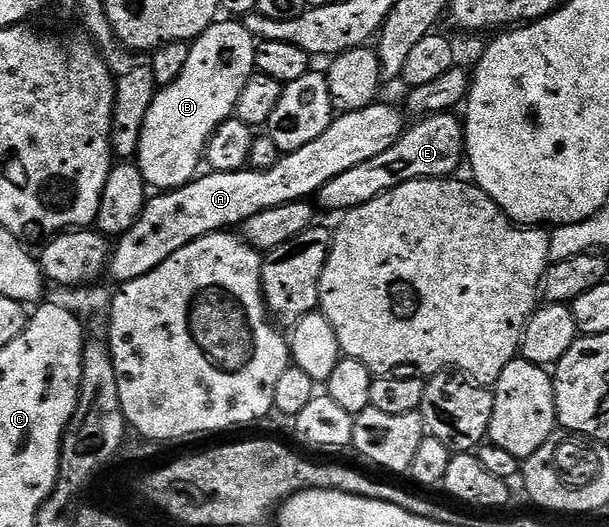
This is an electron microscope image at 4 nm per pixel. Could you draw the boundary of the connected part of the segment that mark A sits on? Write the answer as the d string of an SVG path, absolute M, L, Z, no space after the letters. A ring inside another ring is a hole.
M381 105L338 113L319 140L311 140L311 144L304 148L284 155L266 170L246 168L235 172L205 172L186 186L154 193L146 201L139 220L116 239L107 267L108 277L120 284L147 276L147 272L159 268L167 256L179 252L179 248L199 240L204 234L240 227L251 216L267 208L312 199L323 184L339 176L339 172L363 164L363 160L375 160L379 152L387 152L391 144L398 142L407 129L406 115L400 109Z

